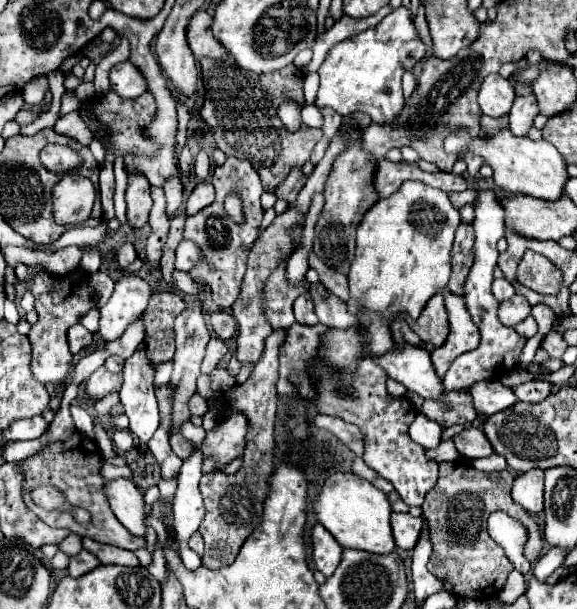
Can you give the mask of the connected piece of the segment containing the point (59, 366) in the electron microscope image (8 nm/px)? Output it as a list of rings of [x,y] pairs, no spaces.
[[[74,270],[66,276],[60,276],[56,290],[50,290],[52,282],[54,282],[54,278],[48,272],[40,272],[34,276],[34,280],[30,284],[30,292],[36,298],[36,312],[38,312],[38,322],[28,332],[28,338],[32,344],[32,374],[42,384],[64,382],[64,378],[72,366],[72,352],[68,350],[66,332],[70,326],[74,326],[78,322],[80,316],[84,316],[88,310],[96,308],[96,300],[94,300],[92,288],[88,286],[86,272]]]

